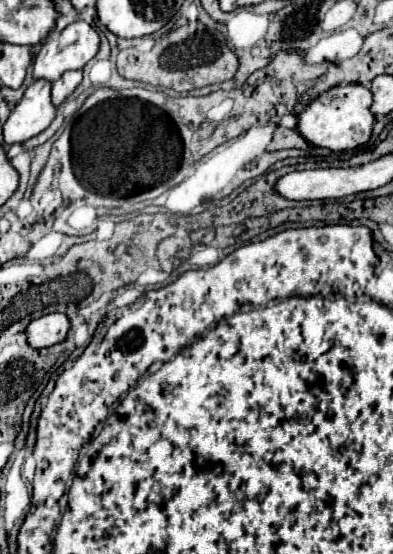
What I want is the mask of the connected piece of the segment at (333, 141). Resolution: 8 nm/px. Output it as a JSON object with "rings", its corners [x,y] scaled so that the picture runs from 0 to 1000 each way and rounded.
{"rings":[[[916,150],[845,157],[830,168],[809,171],[758,208],[758,236],[784,258],[840,269],[840,273],[906,269],[941,255],[941,244],[952,233],[952,208],[941,200],[941,190],[947,190],[947,168]]]}

